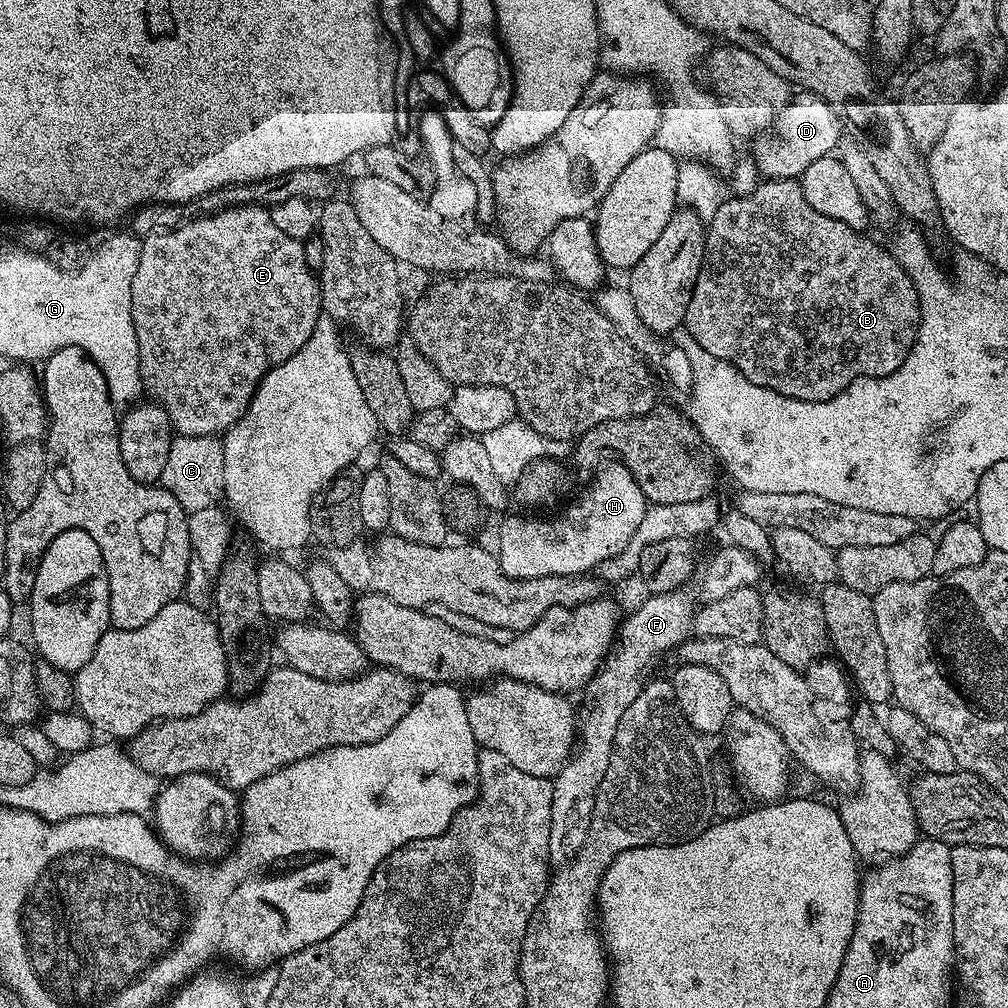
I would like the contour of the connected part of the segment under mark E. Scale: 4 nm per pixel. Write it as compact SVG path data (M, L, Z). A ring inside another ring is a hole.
M243 204L233 208L223 208L212 216L197 216L187 220L182 226L170 232L155 232L153 236L143 237L138 258L138 270L134 270L134 282L130 286L130 302L134 318L134 334L138 334L138 358L140 359L140 382L145 393L148 392L155 403L166 410L173 429L181 436L211 436L223 434L232 428L238 418L248 409L252 395L260 385L260 379L274 366L286 362L314 334L314 326L322 314L320 307L320 285L318 276L308 268L304 261L304 245L301 241L282 234L274 226L272 213L267 207L258 204Z

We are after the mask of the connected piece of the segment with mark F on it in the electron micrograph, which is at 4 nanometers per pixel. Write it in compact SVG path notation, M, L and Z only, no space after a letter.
M685 586L682 588L675 588L669 592L658 592L649 595L648 600L644 600L632 613L623 617L620 631L616 633L616 643L613 644L611 652L608 657L604 660L604 663L600 665L599 672L588 681L586 687L583 689L582 695L584 695L584 709L581 707L578 712L578 739L573 747L571 756L568 757L566 763L560 767L560 771L556 773L552 780L552 805L550 806L550 846L548 847L548 863L552 866L563 866L569 864L576 855L578 850L582 848L586 840L586 834L590 832L590 822L592 821L592 815L594 814L594 802L598 798L598 790L602 786L602 778L606 774L606 766L610 766L610 754L612 753L612 743L614 742L614 734L618 730L618 722L622 722L622 714L626 710L626 706L630 706L630 702L634 702L634 698L638 698L642 687L642 679L640 676L644 675L648 667L652 664L652 659L655 658L659 652L668 652L675 649L677 646L684 643L685 640L689 639L690 633L692 632L692 619L696 617L698 611L698 592L695 587Z

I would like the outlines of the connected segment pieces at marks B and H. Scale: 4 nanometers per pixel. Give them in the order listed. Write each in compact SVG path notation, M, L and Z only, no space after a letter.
M765 179L757 184L753 192L732 194L729 197L729 200L728 197L721 199L719 206L710 213L710 219L706 224L704 257L698 270L698 282L694 282L694 294L690 294L690 306L686 306L684 315L683 327L698 342L698 346L714 354L714 358L730 362L750 382L799 400L829 400L838 395L850 382L863 376L894 374L894 370L898 370L898 366L906 362L916 341L920 325L920 303L918 290L914 290L914 282L893 258L891 251L885 245L883 248L878 241L864 236L868 234L863 231L846 226L846 222L838 222L838 218L826 218L826 214L818 214L818 210L814 210L814 206L806 202L806 194L799 179Z
M608 462L595 473L596 477L588 484L588 489L569 506L565 512L552 516L549 520L527 520L524 516L512 516L500 528L500 548L498 559L500 569L512 580L529 580L543 576L579 576L599 569L606 558L623 550L630 538L634 538L634 530L644 517L644 511L650 506L648 499L642 494L634 474L626 465L619 462Z

